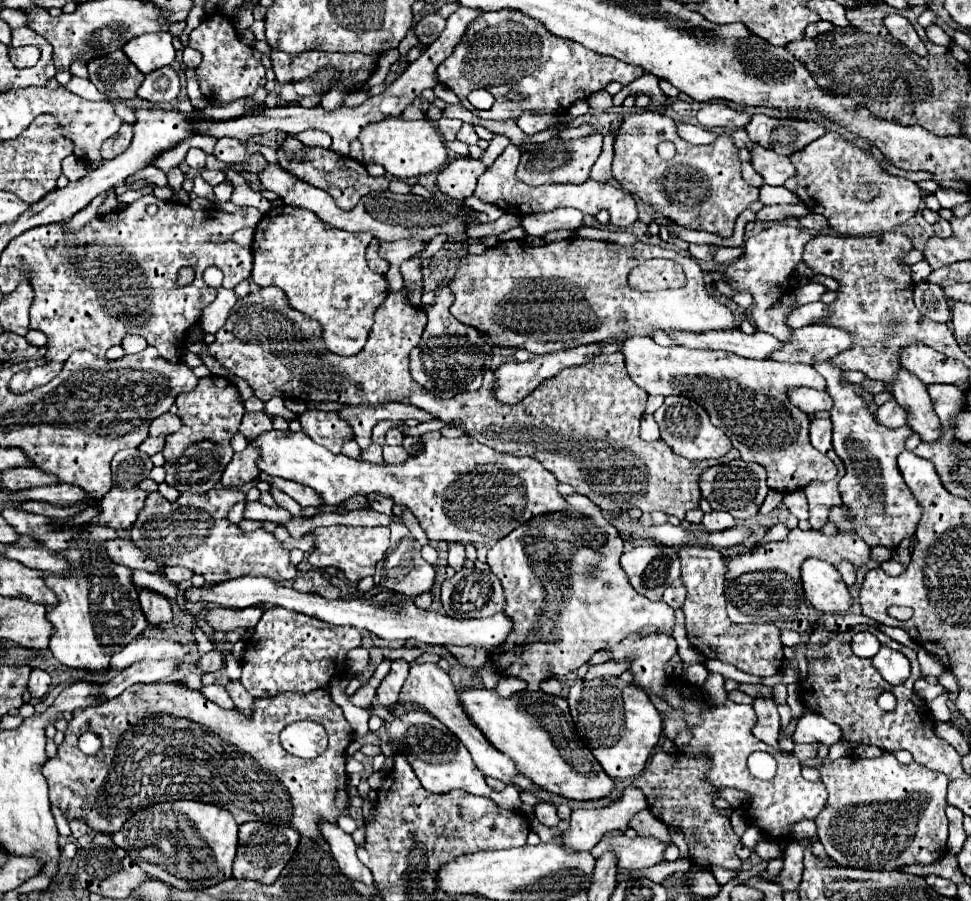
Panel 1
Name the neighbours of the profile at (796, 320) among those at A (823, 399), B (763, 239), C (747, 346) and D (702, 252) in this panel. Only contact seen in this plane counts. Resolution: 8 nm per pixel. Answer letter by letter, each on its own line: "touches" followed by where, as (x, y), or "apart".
A: apart
B: touches (787, 318)
C: apart
D: apart

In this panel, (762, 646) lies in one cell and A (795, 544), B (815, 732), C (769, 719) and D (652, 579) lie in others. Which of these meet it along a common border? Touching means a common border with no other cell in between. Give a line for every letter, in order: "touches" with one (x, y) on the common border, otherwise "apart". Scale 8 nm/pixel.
A: touches (725, 604)
B: apart
C: apart
D: touches (679, 561)

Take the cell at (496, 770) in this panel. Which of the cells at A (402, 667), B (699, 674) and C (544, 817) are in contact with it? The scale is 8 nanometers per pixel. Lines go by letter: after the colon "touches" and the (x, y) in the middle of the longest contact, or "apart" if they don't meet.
A: touches (402, 684)
B: apart
C: apart

